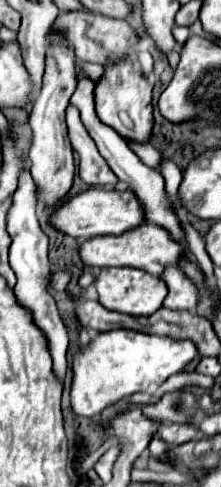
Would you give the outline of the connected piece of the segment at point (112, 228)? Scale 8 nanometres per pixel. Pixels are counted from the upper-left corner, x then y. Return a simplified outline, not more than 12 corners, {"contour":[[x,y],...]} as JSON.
{"contour":[[90,187],[58,205],[52,227],[74,239],[142,225],[132,191]]}

